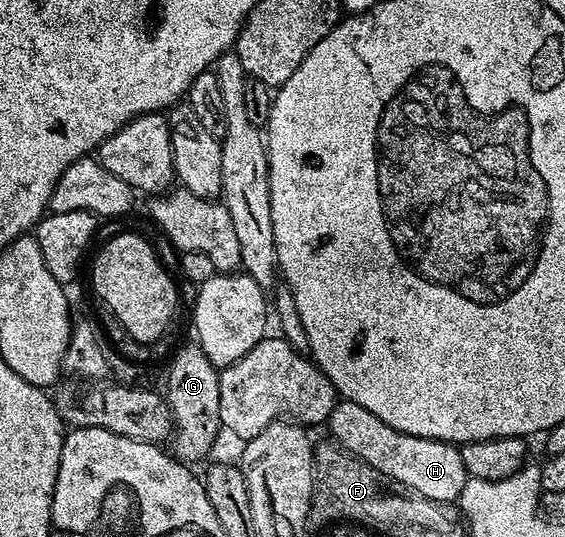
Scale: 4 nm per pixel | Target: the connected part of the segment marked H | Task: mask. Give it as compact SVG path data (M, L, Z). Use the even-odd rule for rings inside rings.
M340 399L325 424L331 427L330 439L340 448L373 466L373 470L377 470L388 481L396 480L391 482L416 496L447 506L450 500L451 503L458 501L461 490L465 490L465 482L469 477L465 462L461 462L459 448L454 444L433 438L417 438L413 434L393 430L393 426L385 426L377 414L365 410L365 406L357 406L357 402L352 400Z

